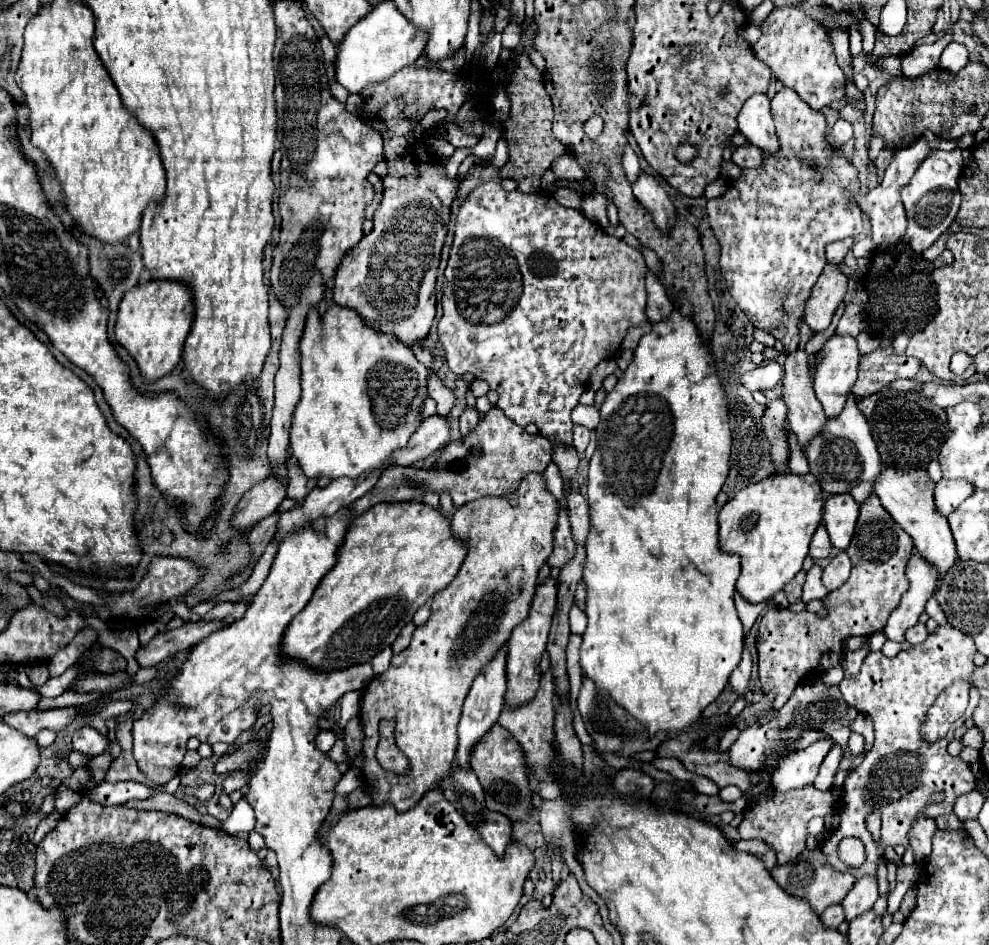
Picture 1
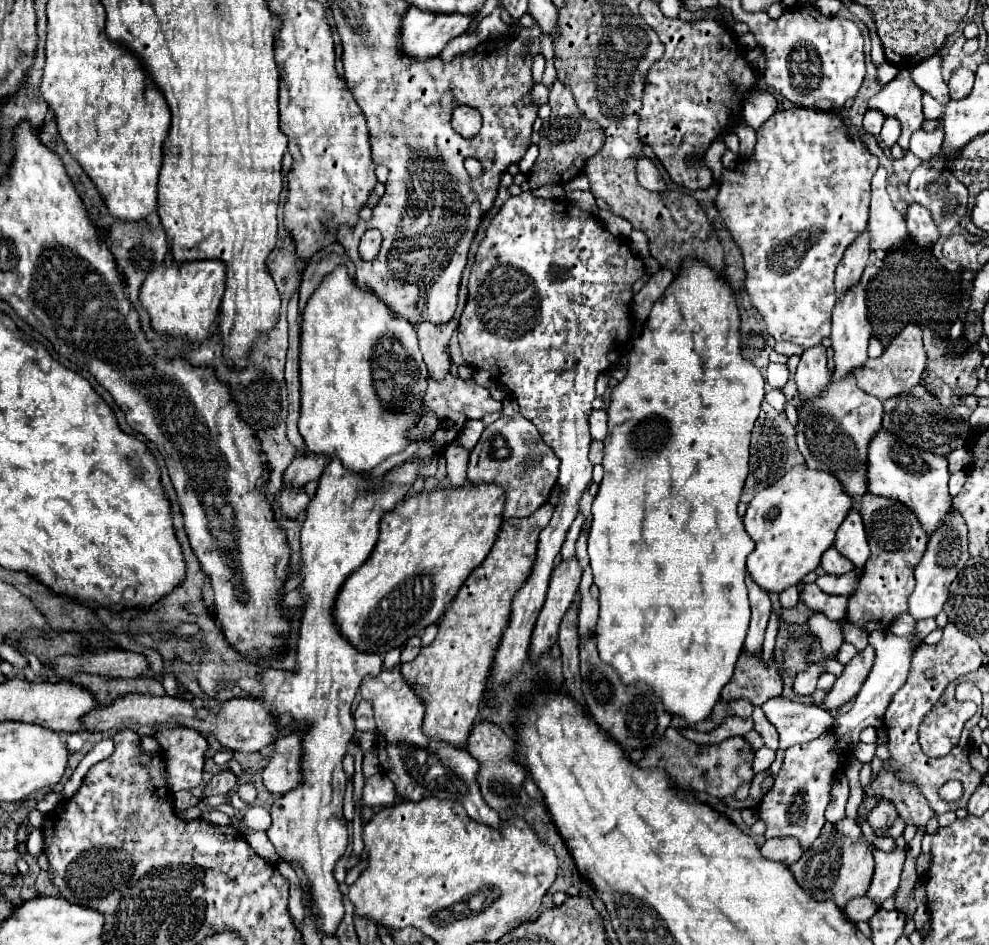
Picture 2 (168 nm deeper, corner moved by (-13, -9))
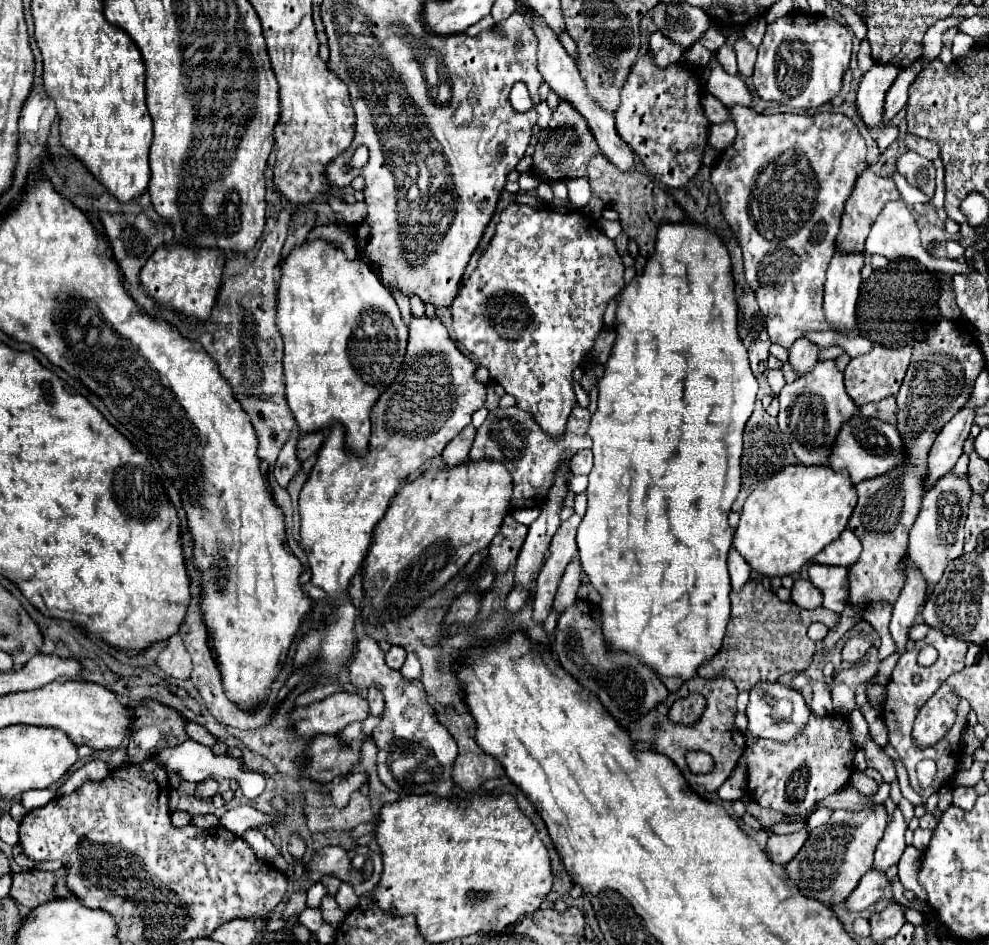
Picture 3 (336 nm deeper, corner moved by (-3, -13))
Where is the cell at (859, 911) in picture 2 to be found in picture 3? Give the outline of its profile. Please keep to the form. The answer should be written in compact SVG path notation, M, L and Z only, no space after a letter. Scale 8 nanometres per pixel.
M871 870L863 876L863 882L859 882L859 886L849 894L849 898L845 900L845 908L851 914L859 914L865 912L867 908L871 908L887 890L887 878L885 874L879 874L877 870Z

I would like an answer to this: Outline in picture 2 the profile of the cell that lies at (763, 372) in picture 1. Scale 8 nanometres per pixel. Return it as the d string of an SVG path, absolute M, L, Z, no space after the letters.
M685 262L685 270L667 286L663 296L653 304L645 328L639 338L631 340L631 348L627 352L629 370L627 376L613 388L609 414L609 434L605 438L605 456L603 468L605 476L599 484L599 492L593 500L593 530L589 532L589 560L593 568L593 580L599 586L599 622L595 628L597 648L603 662L611 664L625 684L647 682L657 696L663 700L663 706L669 714L679 714L687 720L687 724L695 724L705 720L713 706L717 704L723 686L731 680L735 662L741 654L747 628L749 628L749 600L745 586L745 560L749 552L753 552L753 540L743 528L743 520L737 514L737 504L741 498L741 490L749 472L749 438L753 424L759 416L761 400L765 396L765 380L753 362L745 360L739 350L739 334L741 334L741 318L737 304L733 300L733 288L727 278L717 278L705 262Z

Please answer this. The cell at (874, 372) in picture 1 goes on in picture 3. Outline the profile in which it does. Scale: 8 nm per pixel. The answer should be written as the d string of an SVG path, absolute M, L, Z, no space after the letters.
M873 346L873 350L869 354L853 358L843 372L845 374L845 388L847 388L847 394L853 398L853 402L863 406L869 402L881 402L887 396L895 396L901 388L903 378L905 378L905 372L907 372L907 366L911 360L911 352L913 352L911 346L903 346L897 350Z

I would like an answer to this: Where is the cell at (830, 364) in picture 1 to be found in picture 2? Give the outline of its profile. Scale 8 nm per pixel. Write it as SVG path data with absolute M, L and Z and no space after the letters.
M861 284L853 286L845 298L839 298L835 308L833 308L833 332L831 332L831 342L835 350L835 372L833 378L845 378L847 374L853 372L855 366L861 366L867 360L867 342L871 338L871 324L867 318L867 304L865 304L865 290Z

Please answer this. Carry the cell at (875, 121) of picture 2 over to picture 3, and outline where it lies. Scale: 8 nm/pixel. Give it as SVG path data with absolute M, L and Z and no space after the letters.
M873 64L861 78L857 90L857 112L867 128L873 128L883 118L883 100L899 70L887 64Z

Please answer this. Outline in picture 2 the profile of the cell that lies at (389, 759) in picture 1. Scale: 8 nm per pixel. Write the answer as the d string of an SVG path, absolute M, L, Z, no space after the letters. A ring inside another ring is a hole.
M401 664L393 668L381 668L379 676L363 678L361 682L361 694L367 702L375 708L375 720L377 720L377 744L375 750L379 754L379 764L387 778L395 784L395 792L403 796L405 800L423 800L427 796L435 798L449 798L457 800L465 806L467 814L475 822L483 822L489 826L499 826L501 818L499 814L487 806L487 802L481 798L475 774L479 770L479 762L461 746L453 746L449 742L441 742L437 738L425 738L421 732L423 716L425 716L425 702L417 698L413 688L405 682L401 674ZM425 750L427 762L417 764L413 752Z

